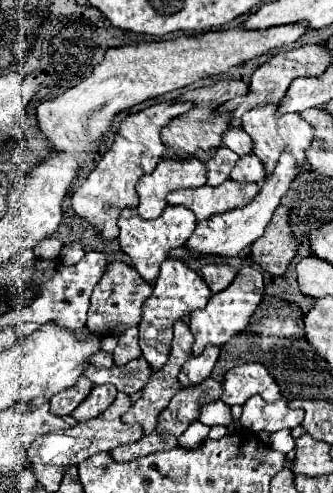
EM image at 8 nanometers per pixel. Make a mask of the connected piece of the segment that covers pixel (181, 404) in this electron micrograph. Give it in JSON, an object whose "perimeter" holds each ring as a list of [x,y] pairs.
{"perimeter":[[[206,378],[206,382],[200,382],[200,386],[182,386],[182,388],[178,390],[178,394],[170,400],[170,404],[168,404],[168,406],[162,410],[162,414],[158,416],[158,426],[154,428],[154,432],[142,436],[138,442],[130,442],[130,444],[126,444],[126,446],[114,448],[114,450],[112,450],[114,460],[116,460],[116,462],[128,462],[128,460],[134,460],[134,458],[152,454],[152,452],[156,452],[156,450],[170,450],[170,448],[178,446],[180,434],[188,428],[190,422],[198,420],[200,406],[206,404],[206,402],[218,400],[220,394],[222,394],[222,384],[218,384],[218,382],[212,380],[212,378]]]}

